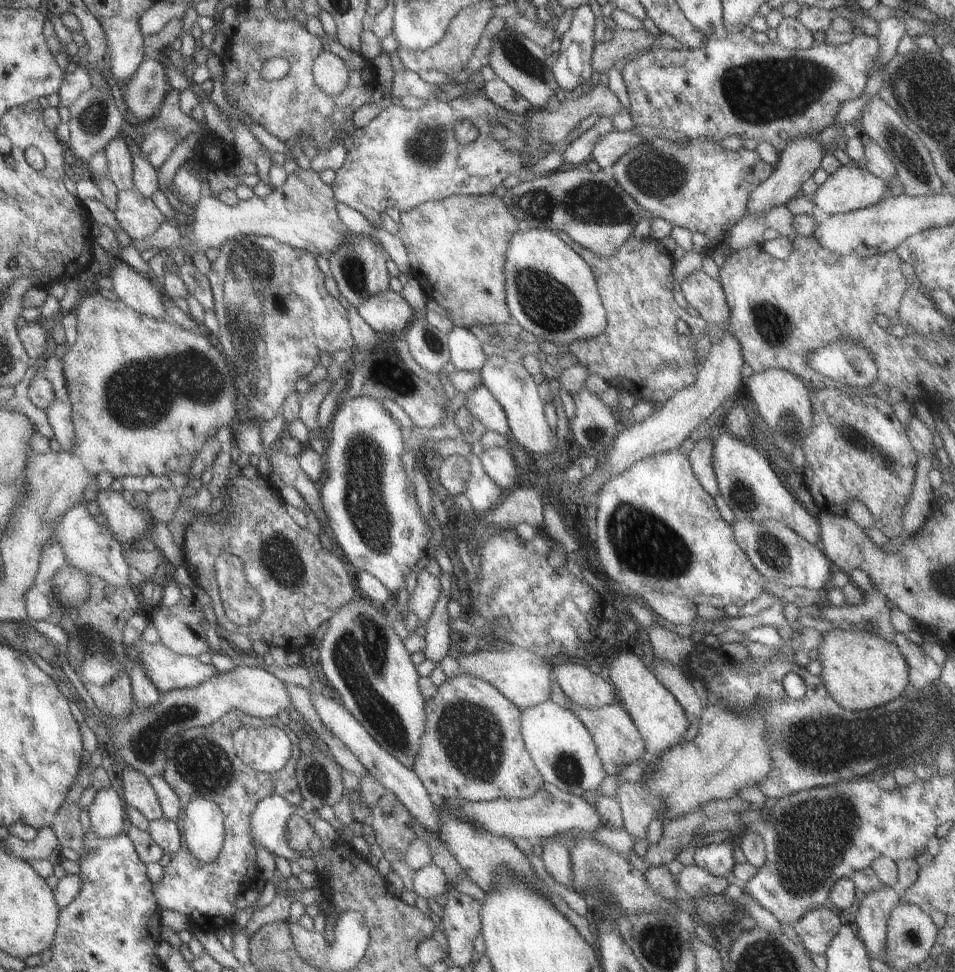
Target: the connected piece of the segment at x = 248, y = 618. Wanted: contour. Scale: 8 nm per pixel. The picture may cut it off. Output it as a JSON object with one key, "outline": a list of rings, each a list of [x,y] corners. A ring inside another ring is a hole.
{"outline":[[[219,553],[214,560],[214,575],[227,620],[243,626],[255,622],[262,611],[261,599],[245,580],[241,559]]]}

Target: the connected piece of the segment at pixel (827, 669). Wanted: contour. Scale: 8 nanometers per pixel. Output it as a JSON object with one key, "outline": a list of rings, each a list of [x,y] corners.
{"outline":[[[834,629],[822,633],[813,669],[829,696],[843,709],[866,711],[896,699],[908,683],[908,668],[893,642],[865,631]]]}

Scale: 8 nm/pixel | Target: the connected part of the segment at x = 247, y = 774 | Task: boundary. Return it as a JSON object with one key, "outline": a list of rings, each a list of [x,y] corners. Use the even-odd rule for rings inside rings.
{"outline":[[[230,710],[226,712],[221,718],[213,721],[211,724],[203,725],[200,727],[191,727],[186,731],[181,731],[175,736],[171,743],[167,744],[164,748],[164,767],[162,779],[169,785],[169,788],[175,792],[180,800],[180,805],[184,807],[191,797],[200,796],[204,799],[209,799],[218,807],[223,813],[224,819],[224,841],[221,850],[217,853],[216,859],[208,863],[202,863],[194,859],[186,847],[181,844],[179,850],[171,856],[166,866],[162,868],[160,876],[153,876],[151,880],[151,892],[153,898],[157,903],[159,910],[169,909],[172,911],[180,912],[186,917],[193,916],[194,921],[200,926],[202,932],[225,932],[231,929],[232,914],[235,911],[233,907],[233,900],[239,890],[243,888],[251,888],[251,884],[255,884],[255,876],[257,876],[257,867],[254,863],[254,856],[256,855],[256,846],[251,842],[251,837],[248,832],[248,818],[250,812],[255,808],[255,805],[265,798],[267,795],[282,796],[288,803],[292,805],[299,805],[302,801],[299,789],[294,775],[294,766],[299,754],[299,739],[293,732],[293,752],[291,756],[285,761],[285,764],[275,772],[260,773],[249,768],[237,758],[232,747],[232,734],[239,727],[261,727],[261,726],[276,726],[283,729],[283,732],[291,738],[292,730],[286,725],[281,723],[277,717],[252,717],[243,714],[240,710]]]}

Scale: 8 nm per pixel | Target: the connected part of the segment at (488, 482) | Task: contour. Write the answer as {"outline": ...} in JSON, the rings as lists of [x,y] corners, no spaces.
{"outline":[[[469,454],[466,459],[469,476],[462,493],[469,500],[472,516],[476,517],[499,503],[504,492],[485,474],[477,455]]]}

